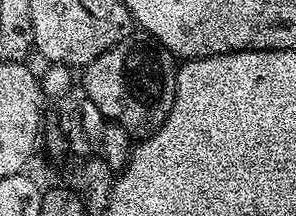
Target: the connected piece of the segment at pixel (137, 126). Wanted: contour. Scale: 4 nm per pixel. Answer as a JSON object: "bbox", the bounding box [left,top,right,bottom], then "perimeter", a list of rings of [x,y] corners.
{"bbox":[81,33,179,137],"perimeter":[[[135,33],[112,49],[100,53],[81,72],[85,98],[100,109],[111,124],[118,124],[133,137],[145,137],[164,125],[176,97],[179,64],[176,56],[151,35]]]}

